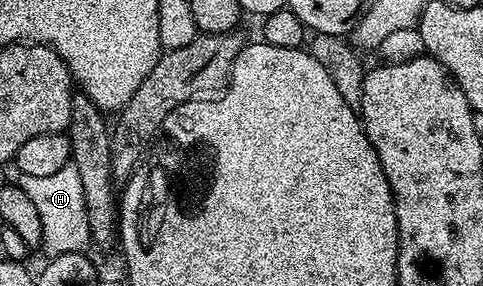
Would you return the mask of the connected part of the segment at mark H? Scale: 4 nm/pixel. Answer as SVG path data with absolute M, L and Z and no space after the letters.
M73 163L63 166L63 170L48 178L21 176L19 183L23 194L31 198L35 211L39 213L39 223L43 226L40 251L46 252L46 257L85 252L90 247L87 202L83 202L83 182L79 179L79 170L75 170Z

